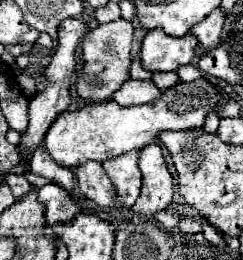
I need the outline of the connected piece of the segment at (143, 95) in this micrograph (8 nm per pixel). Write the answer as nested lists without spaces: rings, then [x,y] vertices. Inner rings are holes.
[[[128,80],[116,94],[112,94],[112,100],[116,100],[120,106],[134,106],[134,104],[146,104],[160,96],[162,92],[154,86],[152,80]]]

